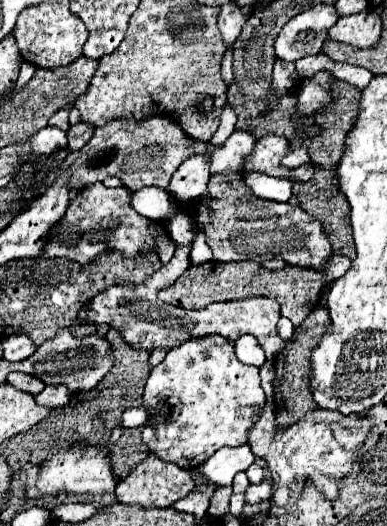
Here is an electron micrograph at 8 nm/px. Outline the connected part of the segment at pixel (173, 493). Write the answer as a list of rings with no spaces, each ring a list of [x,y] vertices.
[[[148,456],[146,460],[136,464],[136,468],[128,474],[128,478],[118,482],[114,494],[116,494],[118,502],[122,502],[122,504],[136,504],[136,506],[146,506],[146,508],[150,508],[150,506],[168,508],[174,502],[186,498],[192,490],[194,490],[194,482],[188,478],[188,470],[178,468],[172,462],[164,462],[156,456]]]

